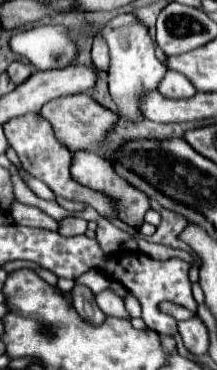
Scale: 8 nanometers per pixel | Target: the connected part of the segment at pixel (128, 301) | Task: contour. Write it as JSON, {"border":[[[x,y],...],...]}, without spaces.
{"border":[[[127,291],[124,303],[131,318],[139,318],[141,316],[141,305],[129,291]]]}

